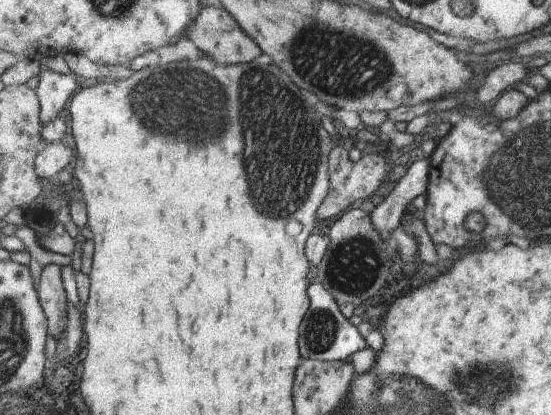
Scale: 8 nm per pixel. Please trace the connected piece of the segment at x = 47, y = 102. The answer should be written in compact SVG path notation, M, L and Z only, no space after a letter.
M51 70L42 71L39 75L39 86L37 94L41 102L42 127L54 119L60 117L60 111L68 103L66 100L71 99L74 93L77 93L78 83L76 83L76 74L70 71L67 75L52 72Z

